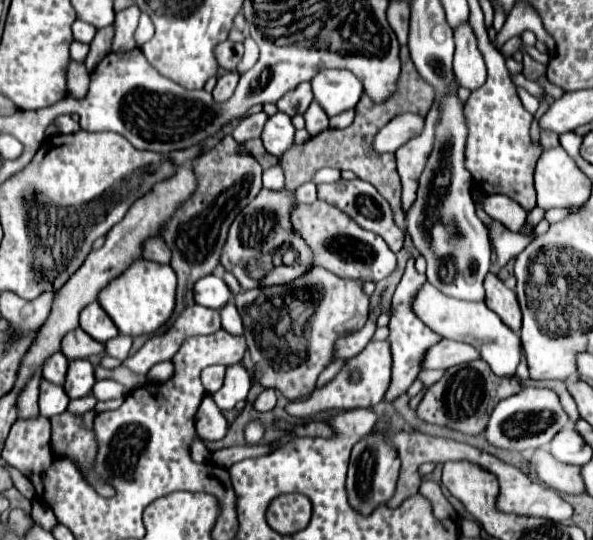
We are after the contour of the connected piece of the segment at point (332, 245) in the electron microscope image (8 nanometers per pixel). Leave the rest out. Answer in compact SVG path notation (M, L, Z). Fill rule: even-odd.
M322 200L312 204L296 204L296 210L290 212L290 222L296 226L298 234L310 250L314 250L314 262L334 272L340 278L358 278L362 282L384 280L396 268L396 256L386 246L386 242L364 228L360 228L348 214L330 206Z

